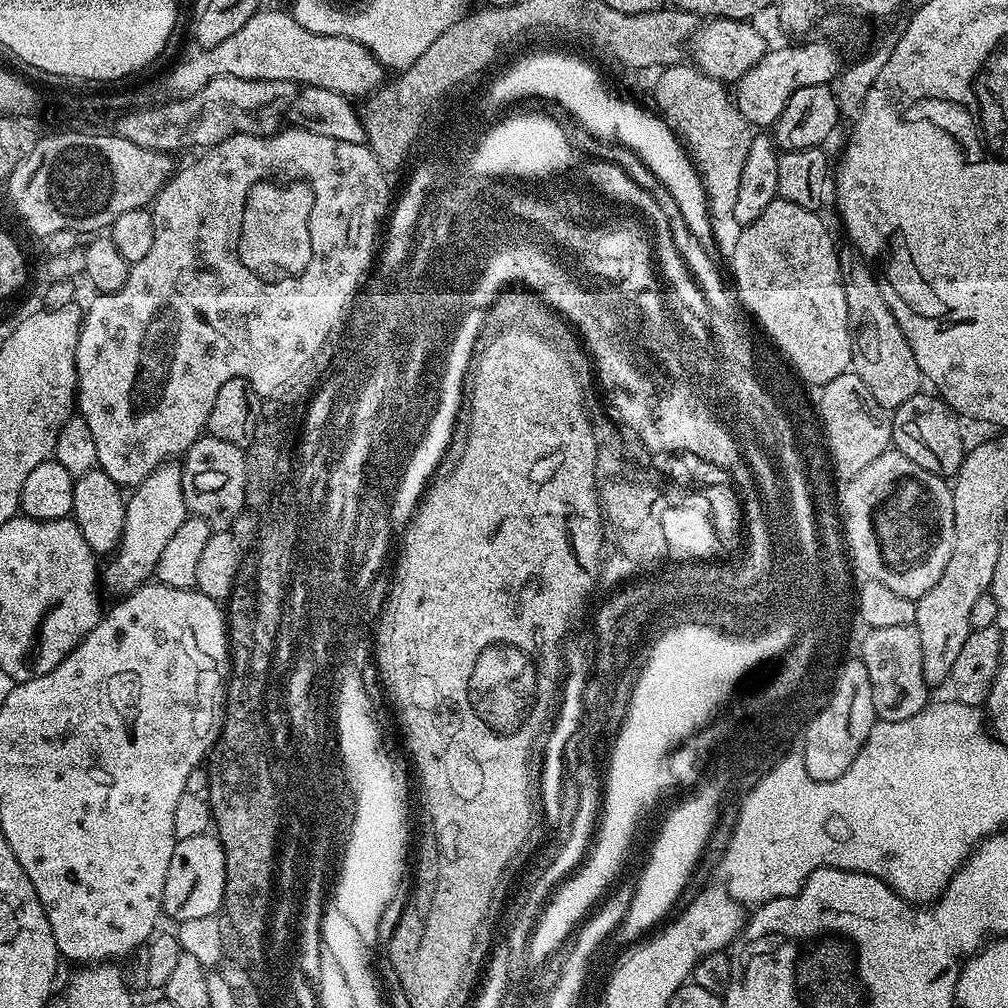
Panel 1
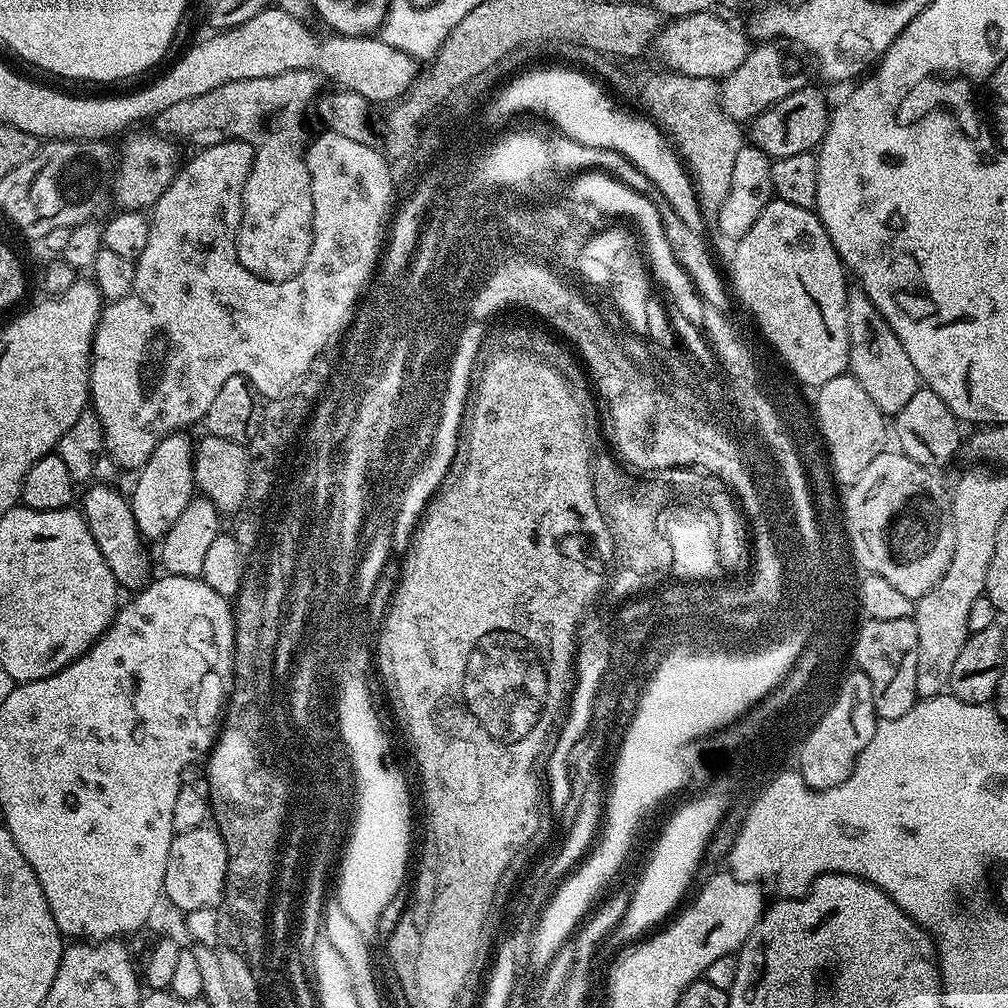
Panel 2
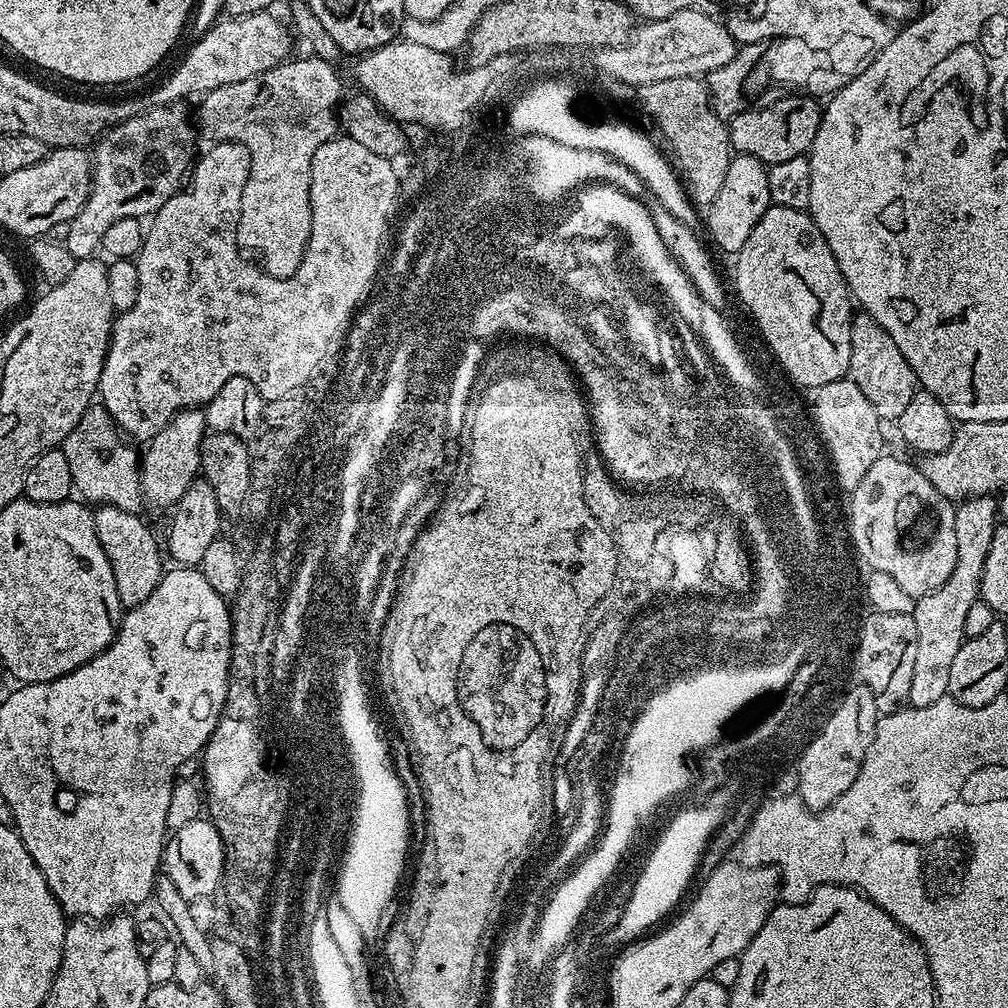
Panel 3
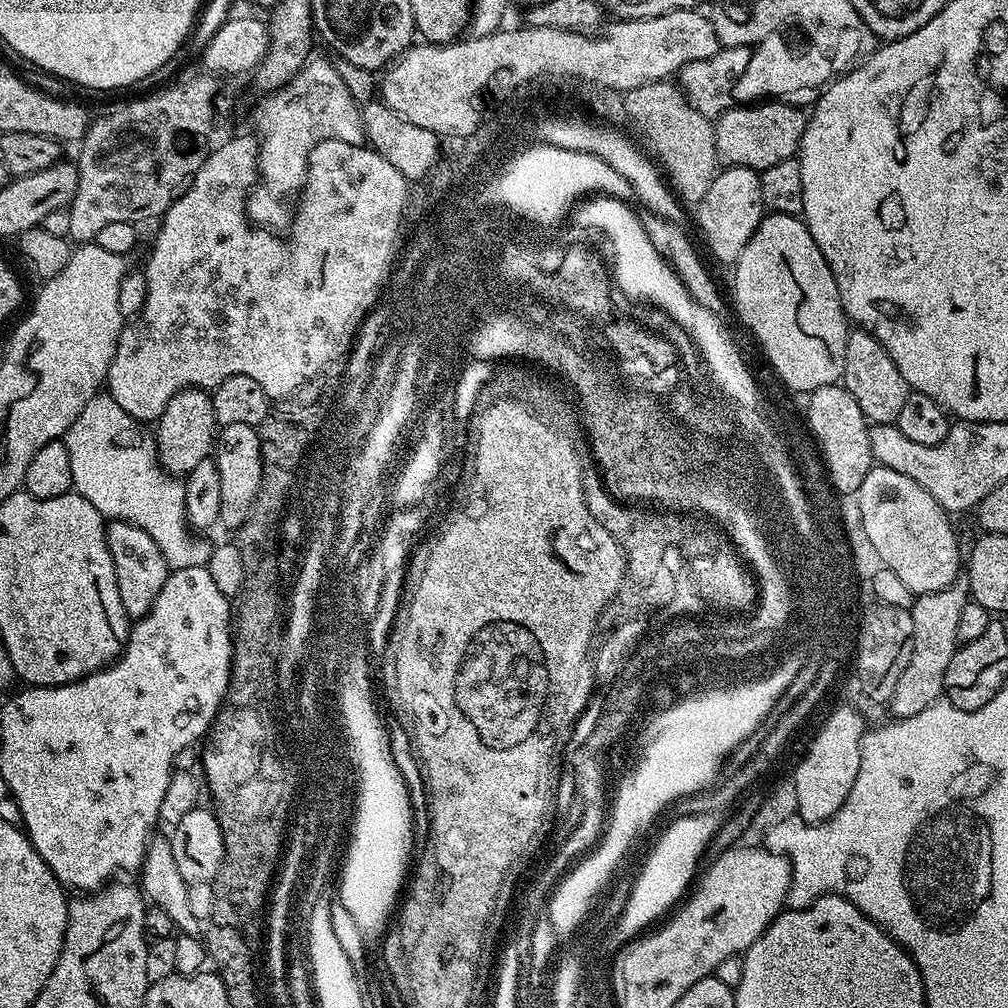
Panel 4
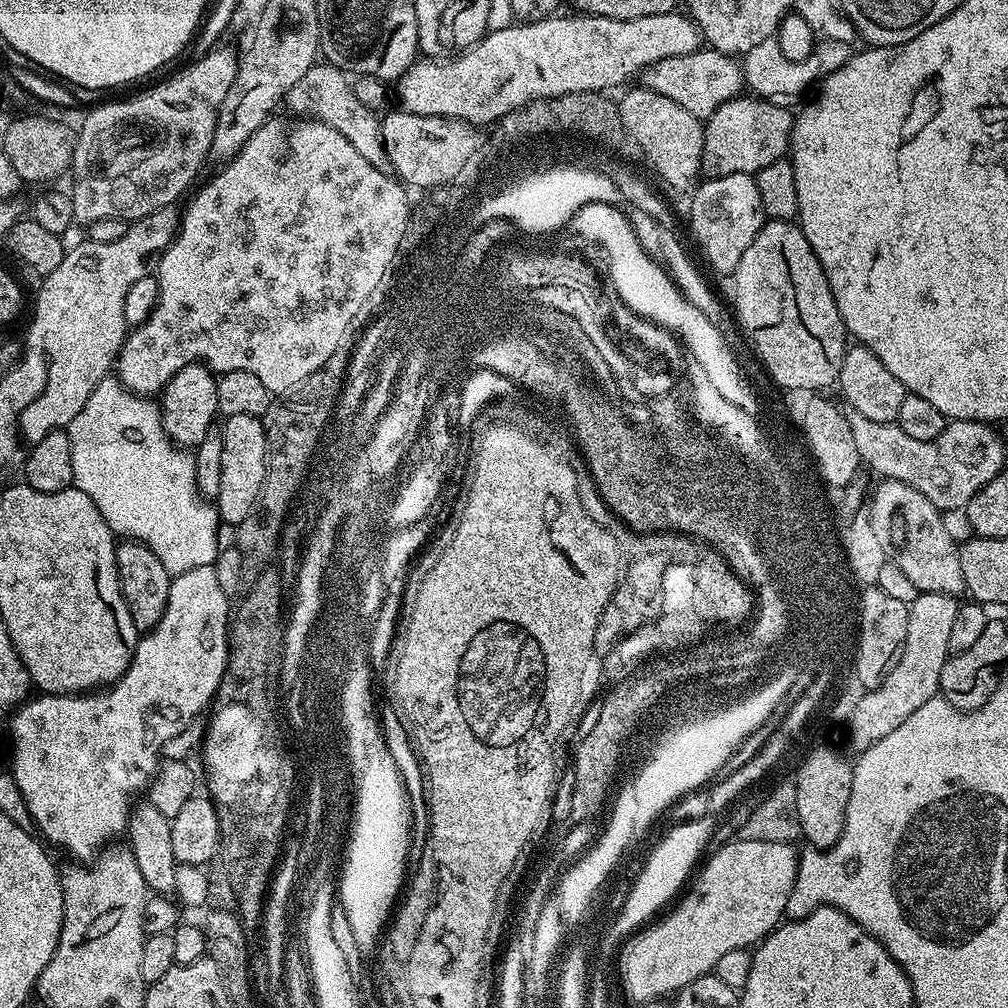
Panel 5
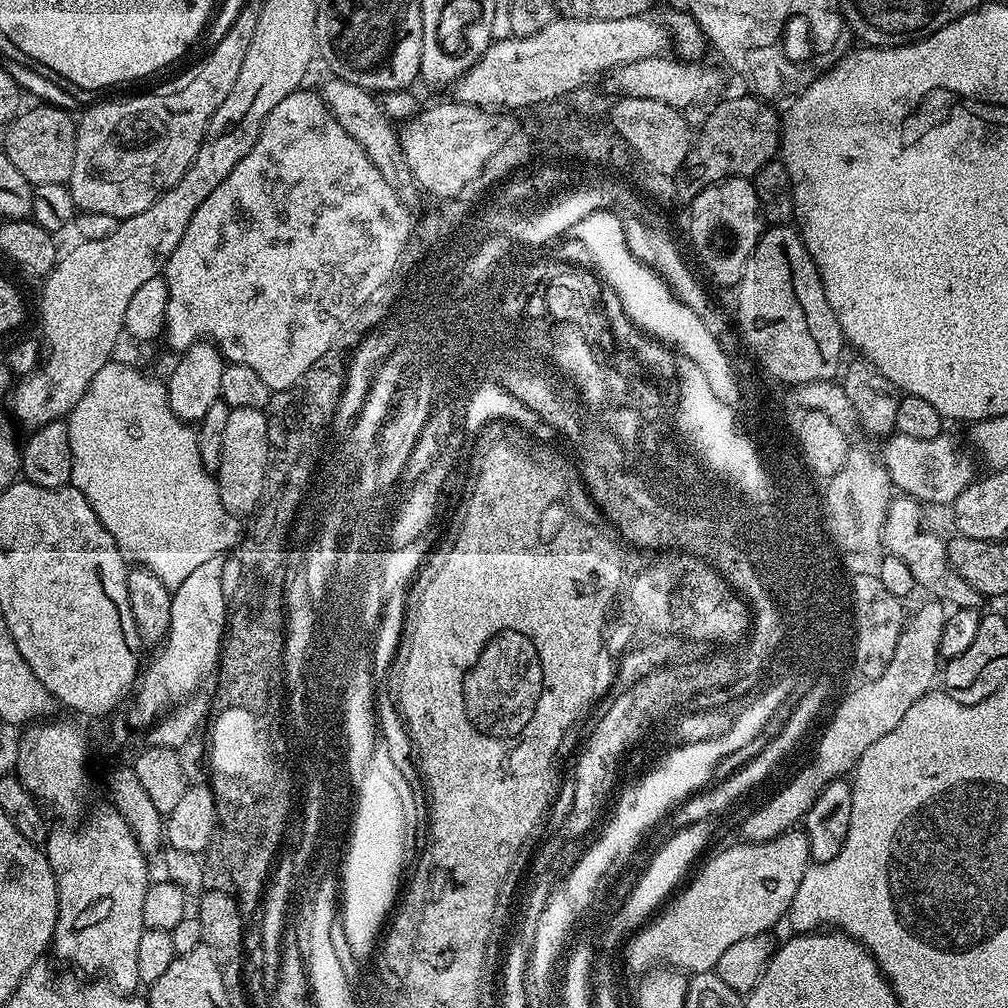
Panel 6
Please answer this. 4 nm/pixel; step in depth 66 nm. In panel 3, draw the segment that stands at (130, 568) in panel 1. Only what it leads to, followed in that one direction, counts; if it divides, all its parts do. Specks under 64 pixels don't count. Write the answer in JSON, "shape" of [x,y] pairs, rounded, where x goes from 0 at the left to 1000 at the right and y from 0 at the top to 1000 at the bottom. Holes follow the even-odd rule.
{"shape":[[[182,405],[153,435],[146,438],[144,448],[141,448],[139,466],[139,486],[144,497],[156,500],[164,506],[170,505],[185,490],[185,486],[199,471],[198,443],[204,430],[206,420],[198,405]]]}

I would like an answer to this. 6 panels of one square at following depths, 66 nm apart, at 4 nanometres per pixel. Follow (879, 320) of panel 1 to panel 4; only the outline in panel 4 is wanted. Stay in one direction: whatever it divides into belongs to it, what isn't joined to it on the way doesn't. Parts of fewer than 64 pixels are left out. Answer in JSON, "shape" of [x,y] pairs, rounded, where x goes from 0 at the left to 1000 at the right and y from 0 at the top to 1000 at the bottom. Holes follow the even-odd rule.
{"shape":[[[856,327],[841,330],[835,380],[839,388],[847,391],[847,399],[855,403],[855,411],[865,419],[888,419],[903,388],[899,375],[895,375],[895,367],[887,363],[887,355],[883,355],[875,339]]]}

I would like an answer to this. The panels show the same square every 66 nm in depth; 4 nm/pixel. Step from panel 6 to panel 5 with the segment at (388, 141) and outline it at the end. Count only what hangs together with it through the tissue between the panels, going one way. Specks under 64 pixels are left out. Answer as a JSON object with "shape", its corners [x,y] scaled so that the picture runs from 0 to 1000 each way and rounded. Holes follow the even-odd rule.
{"shape":[[[314,62],[308,69],[304,69],[302,76],[286,90],[285,103],[288,110],[295,111],[295,116],[318,119],[323,125],[335,129],[335,133],[339,133],[339,137],[343,137],[343,141],[347,141],[347,145],[351,145],[351,149],[355,149],[355,153],[359,153],[359,157],[363,157],[367,165],[380,171],[386,170],[385,154],[377,133],[378,116],[363,109],[363,105],[355,101],[346,72],[332,67],[330,63]]]}

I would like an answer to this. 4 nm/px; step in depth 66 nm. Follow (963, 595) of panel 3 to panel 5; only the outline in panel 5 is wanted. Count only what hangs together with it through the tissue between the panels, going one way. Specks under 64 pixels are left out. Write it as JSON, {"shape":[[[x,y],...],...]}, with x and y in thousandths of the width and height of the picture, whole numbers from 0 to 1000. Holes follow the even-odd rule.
{"shape":[[[914,587],[907,593],[907,597],[901,600],[901,628],[898,631],[896,641],[901,645],[895,654],[896,659],[888,663],[887,671],[881,675],[877,683],[869,689],[861,690],[857,697],[850,702],[849,709],[842,712],[845,723],[845,734],[849,742],[859,745],[867,736],[879,732],[879,728],[891,724],[911,700],[919,700],[919,696],[930,693],[933,687],[933,674],[935,673],[935,661],[940,656],[942,650],[940,642],[942,641],[942,624],[946,618],[946,609],[950,609],[952,599],[949,592],[939,591],[938,589],[927,589],[926,587]]]}

